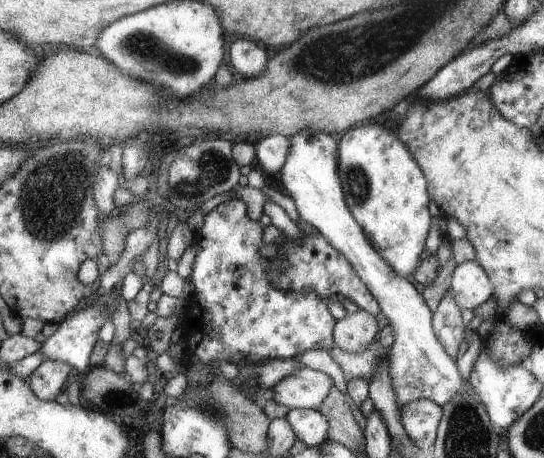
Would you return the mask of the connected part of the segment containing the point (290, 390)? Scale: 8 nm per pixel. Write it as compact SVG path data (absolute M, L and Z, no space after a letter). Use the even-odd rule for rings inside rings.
M299 365L272 388L272 400L290 409L317 409L333 385L328 374Z

